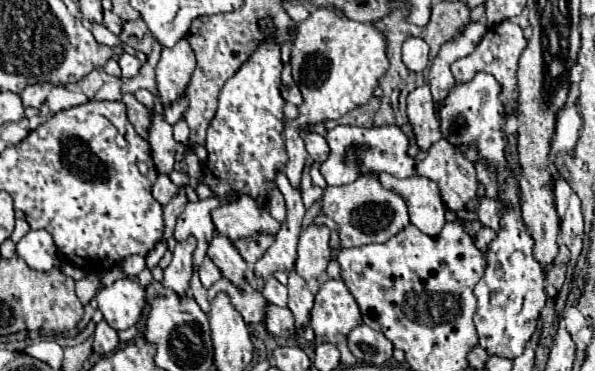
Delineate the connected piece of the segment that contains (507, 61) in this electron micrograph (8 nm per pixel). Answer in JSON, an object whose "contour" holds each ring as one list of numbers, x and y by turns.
{"contour":[[501,22,501,24,493,26,493,28,489,28,489,32,483,36,483,40,479,42,479,46,469,56,459,58,459,60,453,62,451,72,455,76,455,82,469,82,469,78,473,78,473,74,477,70,485,70,485,72,493,74,501,82,501,86,503,86,501,100,505,102,505,114,511,116,515,100,517,100,517,80,515,80,517,62,519,62,521,52,525,50,525,46,527,46,527,40,523,38,523,30,517,24,513,24,513,22]]}

